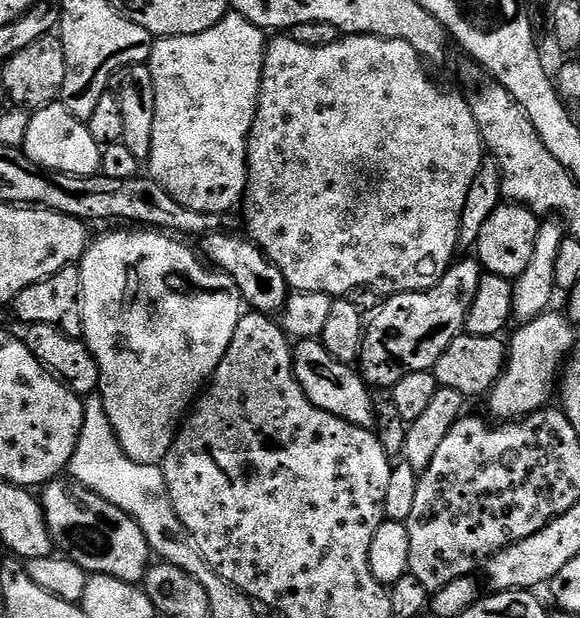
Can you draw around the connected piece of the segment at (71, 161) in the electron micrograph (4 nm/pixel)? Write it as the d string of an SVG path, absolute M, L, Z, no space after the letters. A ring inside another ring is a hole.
M62 103L46 105L34 110L29 119L29 132L25 135L23 154L43 169L57 171L65 175L85 175L94 177L99 173L102 148L89 135L85 121L77 119Z

